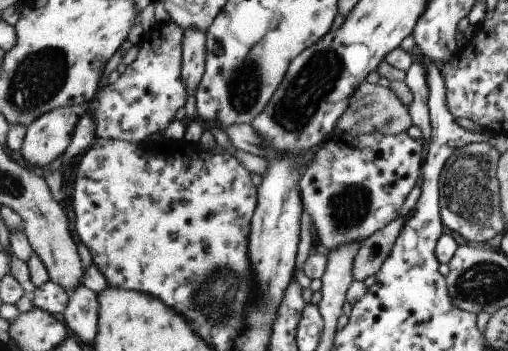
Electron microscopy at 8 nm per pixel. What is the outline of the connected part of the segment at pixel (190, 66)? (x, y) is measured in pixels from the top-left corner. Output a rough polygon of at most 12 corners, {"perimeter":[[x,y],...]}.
{"perimeter":[[184,31],[183,77],[188,93],[204,80],[208,35]]}

